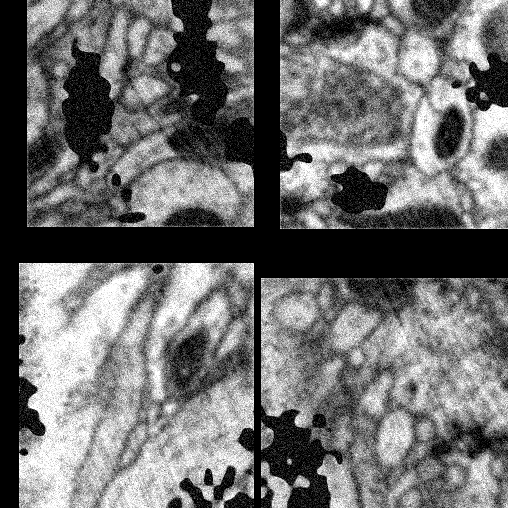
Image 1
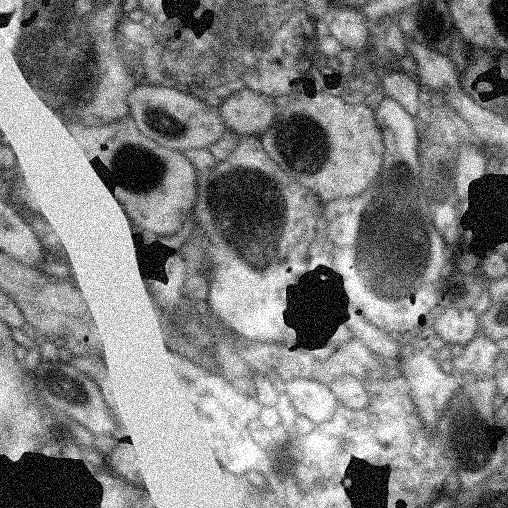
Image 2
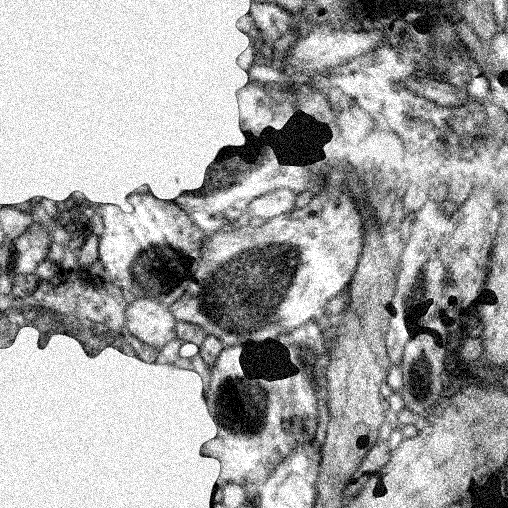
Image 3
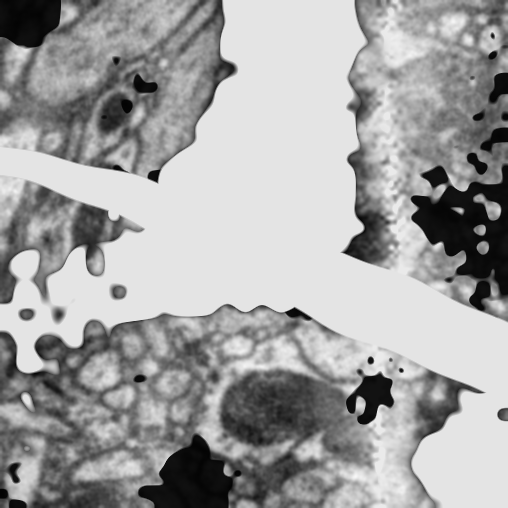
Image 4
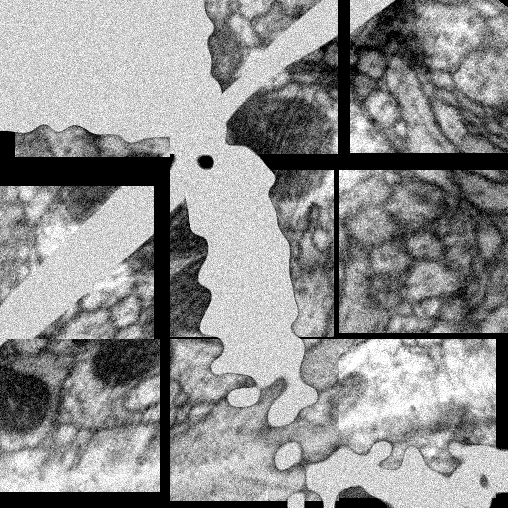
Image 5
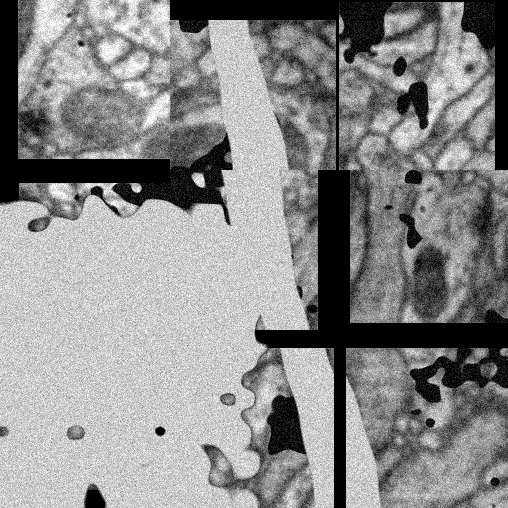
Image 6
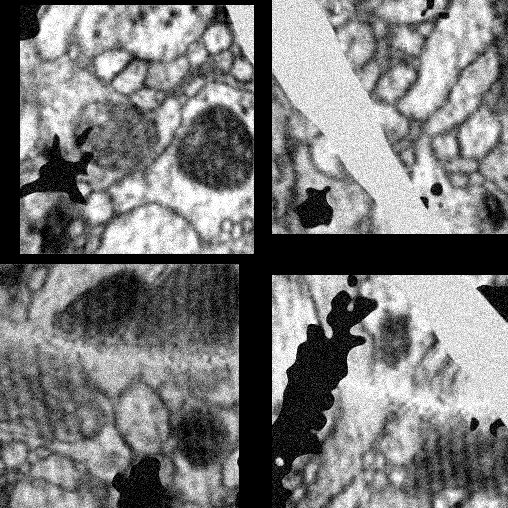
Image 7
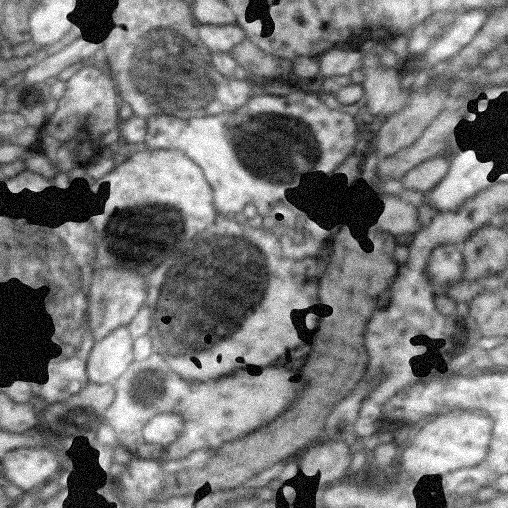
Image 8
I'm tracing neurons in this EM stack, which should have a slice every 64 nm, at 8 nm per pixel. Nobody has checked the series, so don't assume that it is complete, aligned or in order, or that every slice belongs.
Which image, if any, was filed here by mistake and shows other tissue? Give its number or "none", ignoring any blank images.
none

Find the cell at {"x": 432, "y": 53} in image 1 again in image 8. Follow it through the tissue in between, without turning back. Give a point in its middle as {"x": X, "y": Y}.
{"x": 114, "y": 301}

